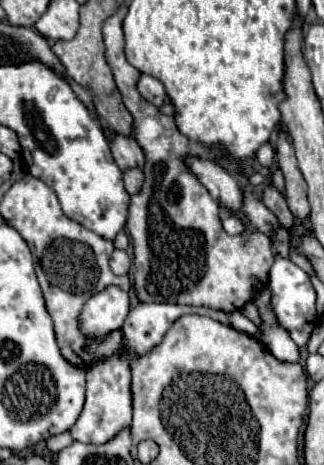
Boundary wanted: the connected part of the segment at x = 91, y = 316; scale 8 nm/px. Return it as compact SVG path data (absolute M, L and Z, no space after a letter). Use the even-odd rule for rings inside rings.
M106 287L92 295L80 311L80 333L88 339L100 339L122 327L130 311L128 293L120 287Z

